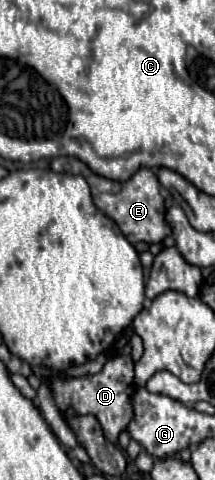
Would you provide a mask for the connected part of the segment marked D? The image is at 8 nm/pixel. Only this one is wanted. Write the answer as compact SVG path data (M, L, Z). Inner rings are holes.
M115 356L111 358L99 374L83 376L83 378L53 378L49 380L49 388L53 392L53 398L57 402L57 408L61 412L67 410L67 406L73 406L77 414L93 414L107 436L107 440L117 442L117 436L121 430L127 428L127 424L133 418L131 410L131 394L135 390L133 382L133 360L131 356Z

